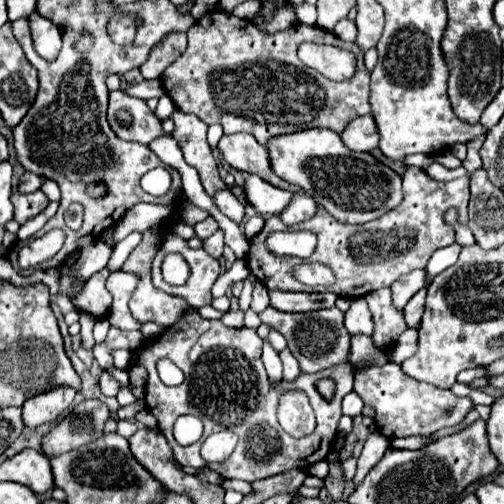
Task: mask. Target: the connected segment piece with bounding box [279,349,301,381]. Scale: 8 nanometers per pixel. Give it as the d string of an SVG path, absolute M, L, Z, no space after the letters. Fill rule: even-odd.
M283 349L281 353L279 353L279 357L281 357L281 361L283 361L283 377L287 379L287 381L293 381L297 375L299 375L299 363L293 359L293 355L291 355L291 351L287 351L287 349Z

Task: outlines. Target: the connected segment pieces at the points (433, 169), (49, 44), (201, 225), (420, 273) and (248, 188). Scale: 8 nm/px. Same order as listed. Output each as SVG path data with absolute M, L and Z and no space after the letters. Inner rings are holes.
M433 163L433 165L429 165L427 173L429 173L429 175L431 175L435 181L453 181L453 179L457 179L457 177L463 177L463 175L467 175L465 167L459 167L459 169L447 169L447 167L439 165L439 163Z
M39 13L29 15L29 27L31 27L31 33L33 33L35 49L39 53L43 53L45 59L55 59L59 55L59 49L61 49L59 29L49 19L41 17Z
M207 217L205 221L199 221L195 225L195 231L197 231L199 237L211 237L217 229L219 229L219 225L217 225L217 221L213 217Z
M415 269L409 275L403 275L401 279L397 279L391 285L395 307L403 309L407 305L407 301L423 287L423 283L425 283L425 271L423 269Z
M257 175L245 181L245 197L261 215L279 215L287 203L291 203L293 193L277 189Z

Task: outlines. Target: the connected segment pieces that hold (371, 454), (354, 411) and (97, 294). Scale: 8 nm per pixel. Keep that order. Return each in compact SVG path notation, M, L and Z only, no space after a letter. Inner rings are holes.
M373 431L373 433L369 435L369 439L365 441L365 447L363 447L361 457L357 459L357 473L355 473L355 477L351 479L351 485L353 485L353 487L357 487L357 485L365 479L365 475L367 475L367 473L371 471L371 467L385 455L387 449L389 449L389 439L383 437L379 431Z
M354 391L347 394L342 400L343 415L354 418L362 413L364 402Z
M109 267L95 273L81 289L81 293L75 295L73 307L77 311L85 311L93 315L95 319L105 319L111 311L111 293L105 287L105 281L109 277Z

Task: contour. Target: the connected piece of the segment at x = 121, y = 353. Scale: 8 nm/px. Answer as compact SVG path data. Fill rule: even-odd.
M115 350L112 353L114 359L114 365L121 371L127 371L129 369L129 357L130 351L127 350Z

